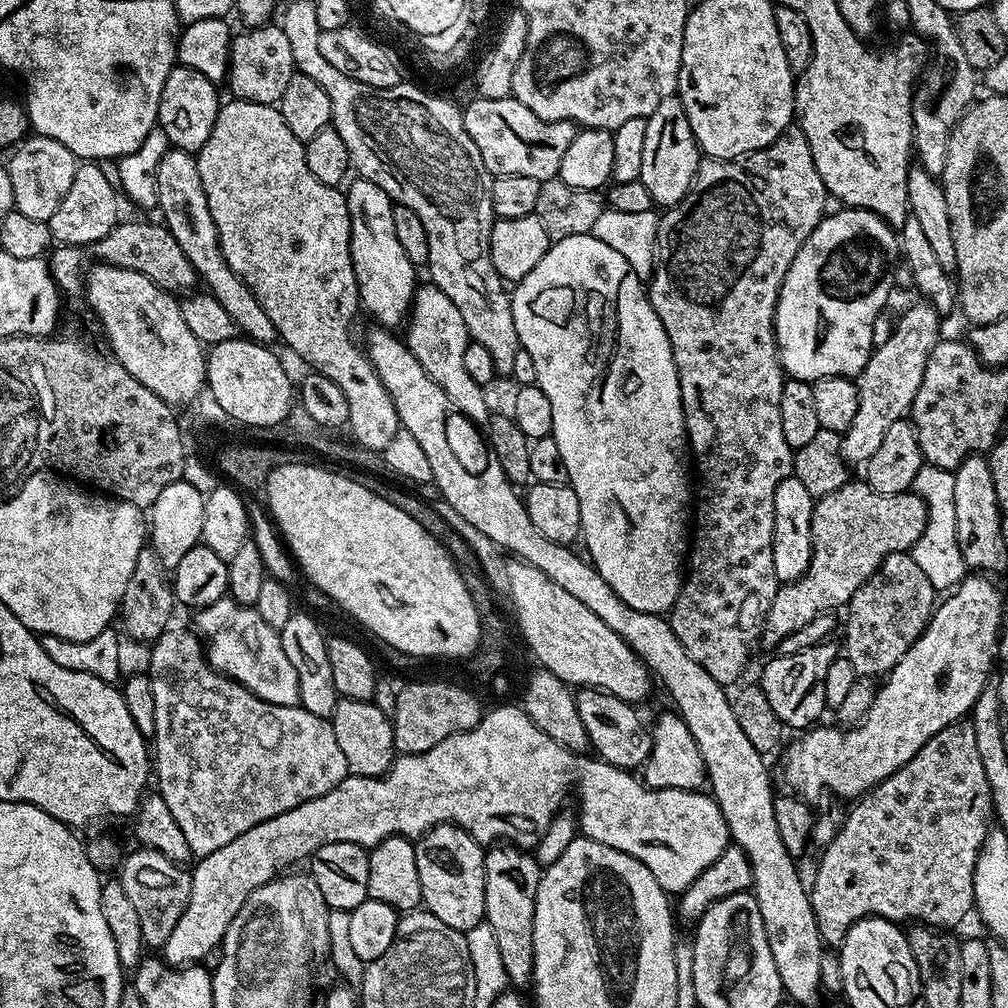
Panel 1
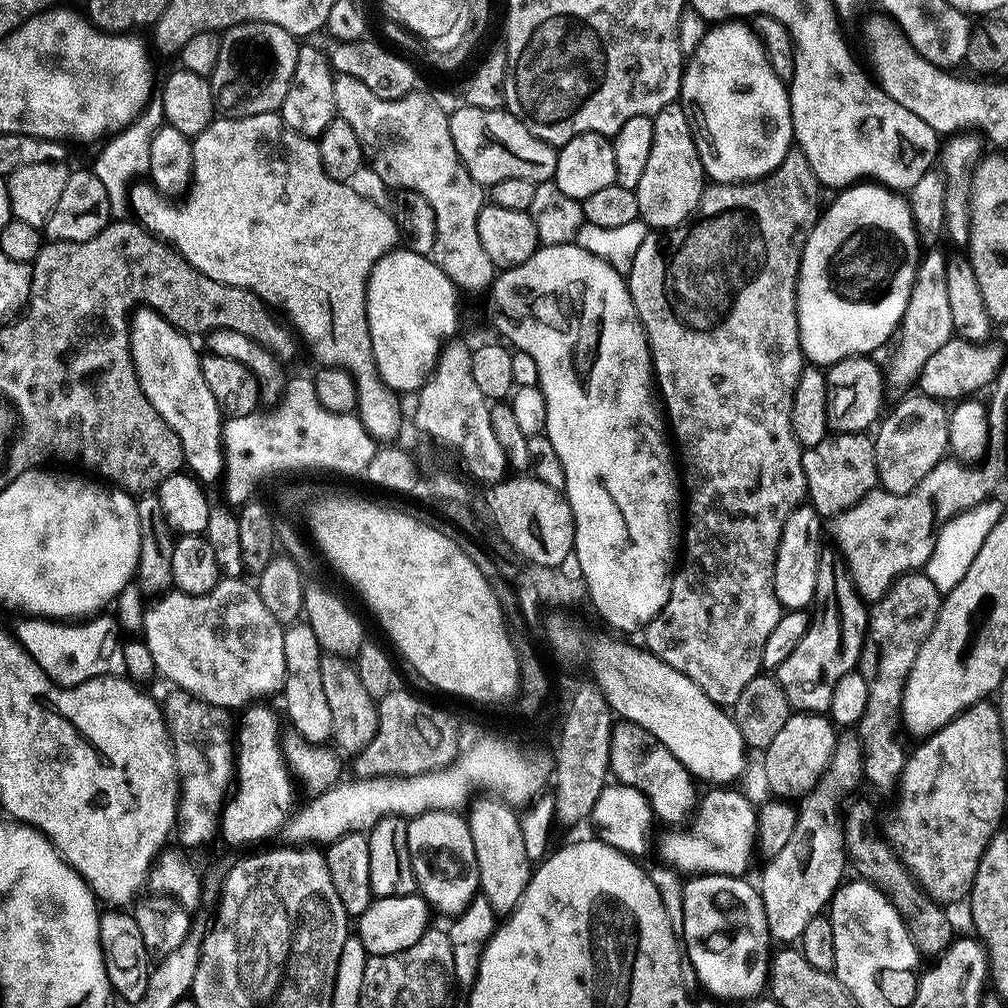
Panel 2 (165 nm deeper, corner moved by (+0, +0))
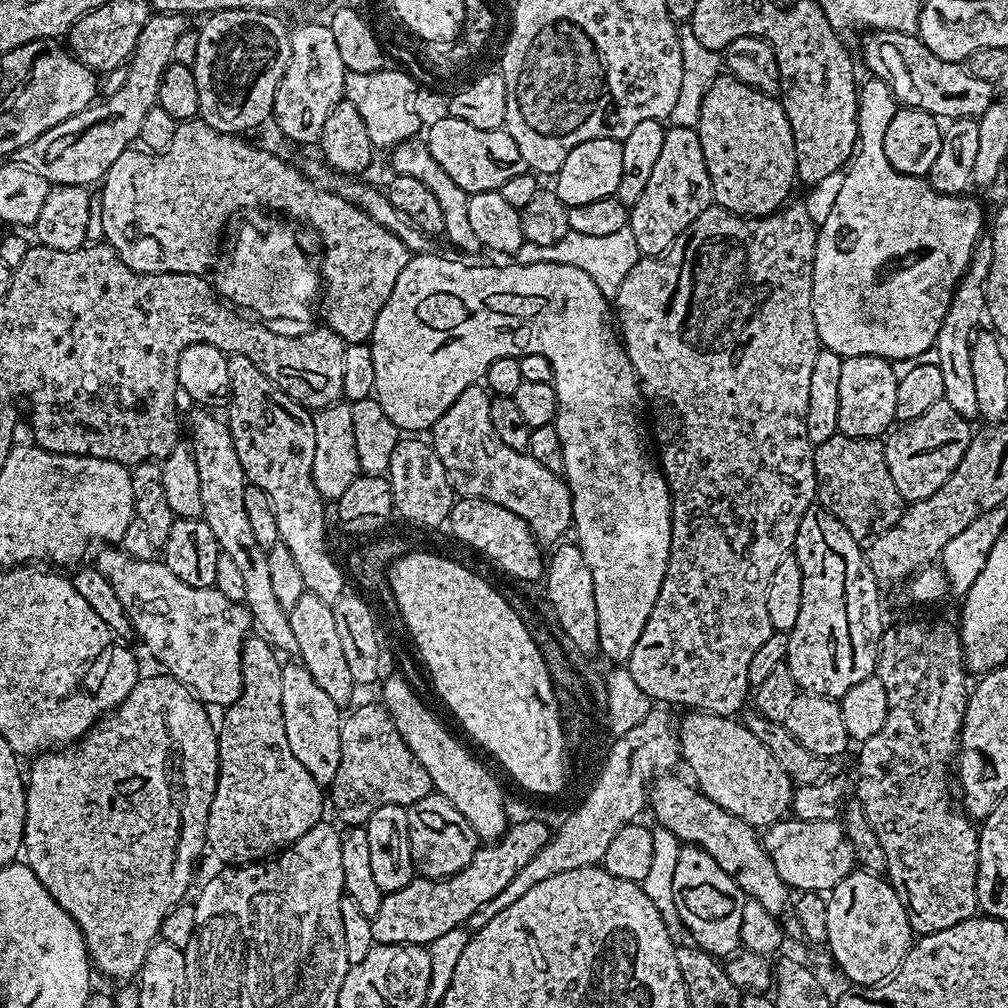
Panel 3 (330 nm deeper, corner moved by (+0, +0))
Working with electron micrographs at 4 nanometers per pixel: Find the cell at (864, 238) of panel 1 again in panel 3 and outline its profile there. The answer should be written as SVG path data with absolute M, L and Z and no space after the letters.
M868 78L868 81L861 83L858 88L858 107L856 110L856 126L858 129L858 151L850 161L850 167L843 173L838 198L834 198L827 205L830 215L825 220L820 220L816 234L816 257L812 263L812 313L816 329L820 335L820 342L823 347L832 352L837 352L842 358L845 356L882 356L889 362L896 360L908 360L920 358L924 351L931 349L936 342L936 335L942 326L945 314L952 301L952 292L961 276L967 270L971 260L972 248L976 240L982 235L980 229L980 208L974 201L962 201L959 195L944 196L940 192L935 192L927 179L918 176L907 176L894 166L886 158L884 149L884 135L898 110L898 101L892 92L892 85Z

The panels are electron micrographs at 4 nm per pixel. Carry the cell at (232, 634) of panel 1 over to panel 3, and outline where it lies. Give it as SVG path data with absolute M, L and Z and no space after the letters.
M116 546L103 549L94 566L114 586L118 594L118 602L126 610L132 623L132 631L142 643L148 647L148 652L161 664L163 671L174 677L196 693L205 705L220 704L227 706L233 704L242 694L242 648L254 628L254 619L251 609L239 600L226 598L216 587L195 588L186 586L182 578L174 575L159 559L135 560L127 556Z

